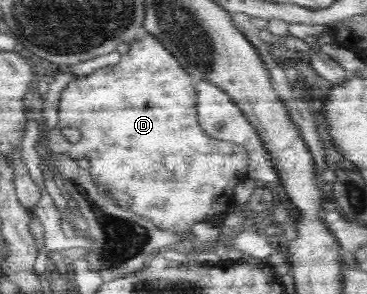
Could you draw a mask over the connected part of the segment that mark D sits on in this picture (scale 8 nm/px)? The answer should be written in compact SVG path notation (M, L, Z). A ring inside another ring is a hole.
M144 32L143 35L135 41L132 41L127 53L121 55L120 61L117 64L105 66L95 70L89 76L75 78L74 82L71 82L65 90L62 91L61 100L59 100L58 110L58 123L55 128L52 128L48 134L48 147L52 152L59 154L66 154L69 158L75 160L81 160L81 156L89 156L89 162L91 166L88 166L91 178L93 180L101 180L101 182L95 182L99 186L103 186L107 192L111 192L115 196L115 202L119 206L133 210L137 214L143 214L145 218L151 220L155 226L161 230L167 230L176 236L185 238L187 230L191 230L193 224L197 222L203 222L205 218L223 216L226 214L227 209L233 204L235 186L241 184L243 180L248 178L248 166L250 156L244 146L237 143L212 139L197 122L197 99L198 92L195 92L195 86L193 86L193 80L189 78L189 74L185 72L184 67L181 68L177 64L178 60L171 51L167 50L161 43L159 38L155 38L152 34ZM63 128L77 128L81 132L81 140L77 144L71 144L66 141L61 130Z

